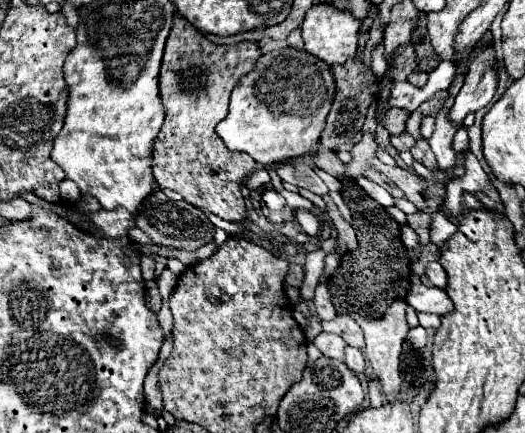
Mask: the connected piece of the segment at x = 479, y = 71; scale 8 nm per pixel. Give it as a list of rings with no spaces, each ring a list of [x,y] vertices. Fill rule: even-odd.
[[[485,41],[481,53],[471,61],[467,79],[455,99],[455,105],[449,113],[453,123],[463,123],[467,113],[475,113],[483,109],[495,95],[497,89],[497,73],[495,73],[497,57],[491,49],[491,41]]]

